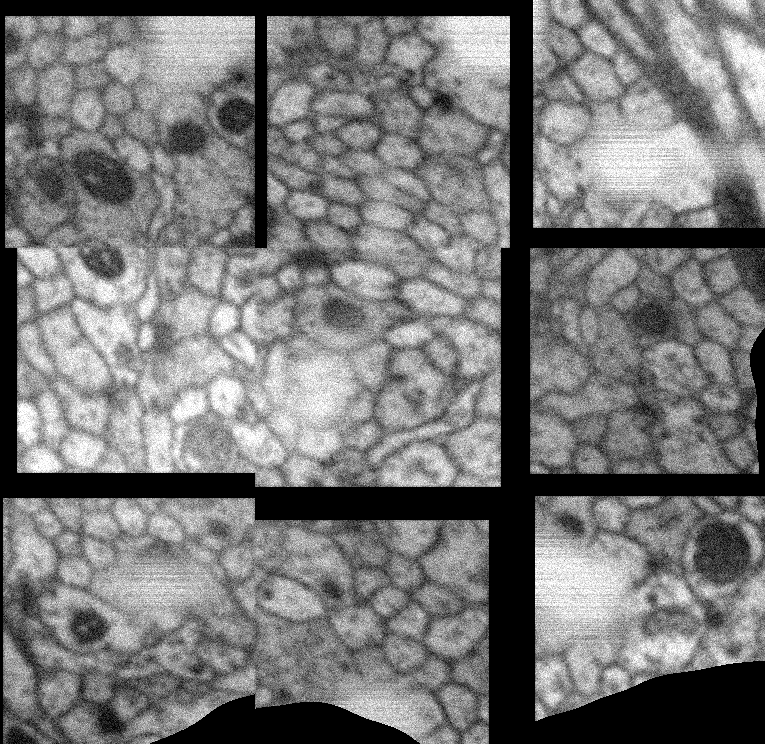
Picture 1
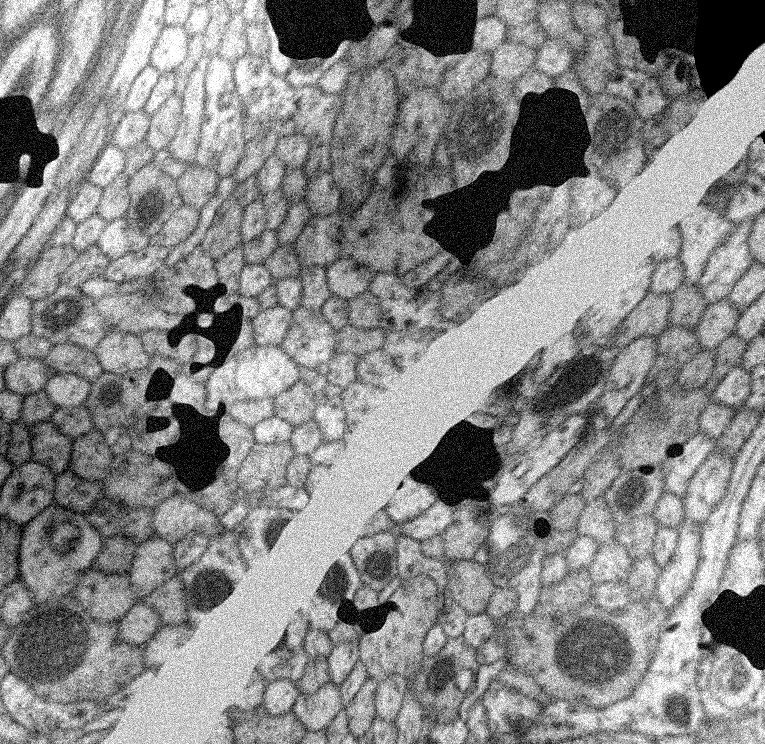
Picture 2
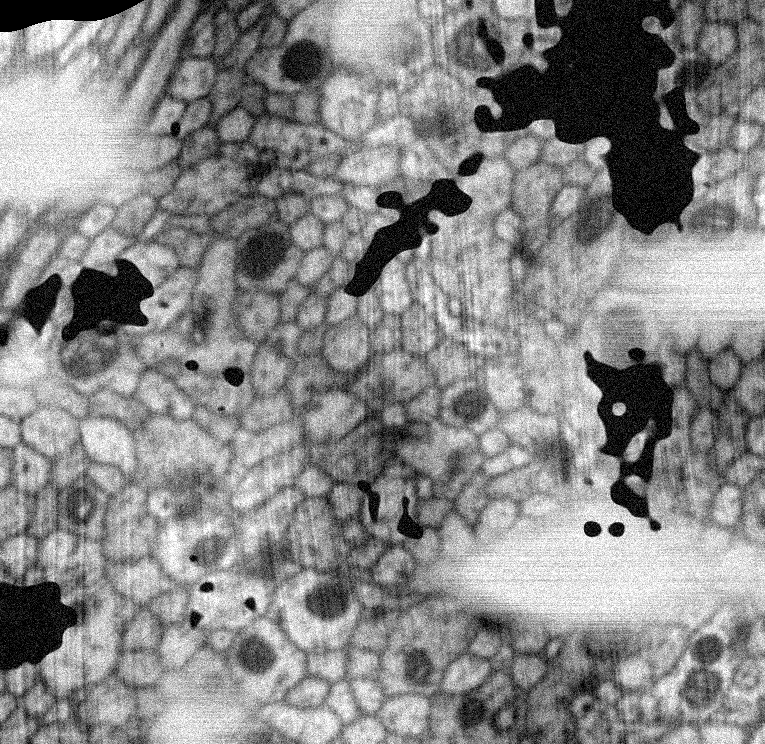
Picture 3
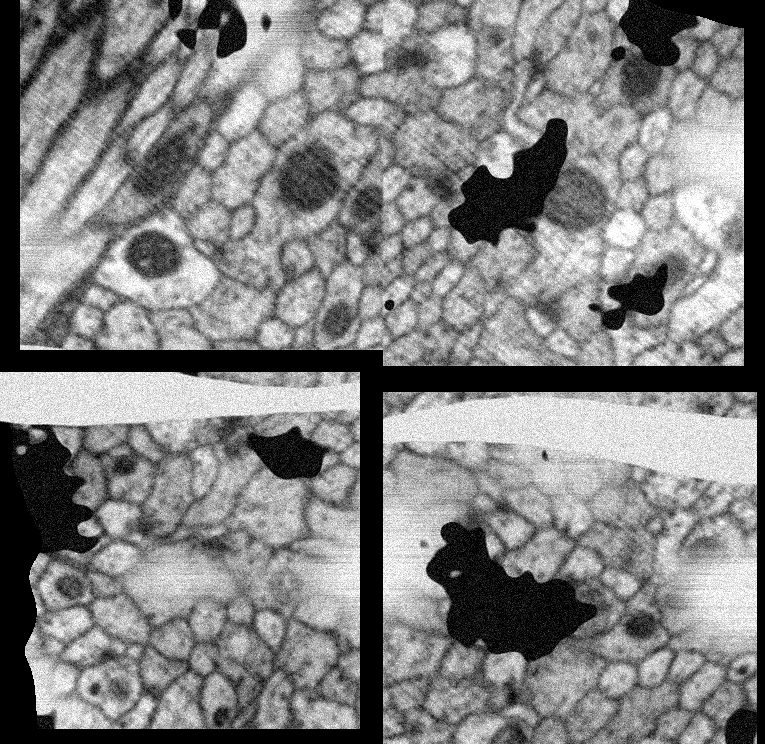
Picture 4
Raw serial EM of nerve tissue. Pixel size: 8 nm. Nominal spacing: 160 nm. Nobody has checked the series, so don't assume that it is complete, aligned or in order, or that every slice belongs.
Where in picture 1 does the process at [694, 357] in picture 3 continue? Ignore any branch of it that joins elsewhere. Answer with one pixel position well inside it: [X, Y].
[23, 308]

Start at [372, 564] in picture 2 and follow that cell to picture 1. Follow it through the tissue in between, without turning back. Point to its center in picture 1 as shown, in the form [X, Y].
[322, 444]

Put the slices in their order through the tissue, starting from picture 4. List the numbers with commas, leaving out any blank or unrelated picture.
4, 1, 3, 2

